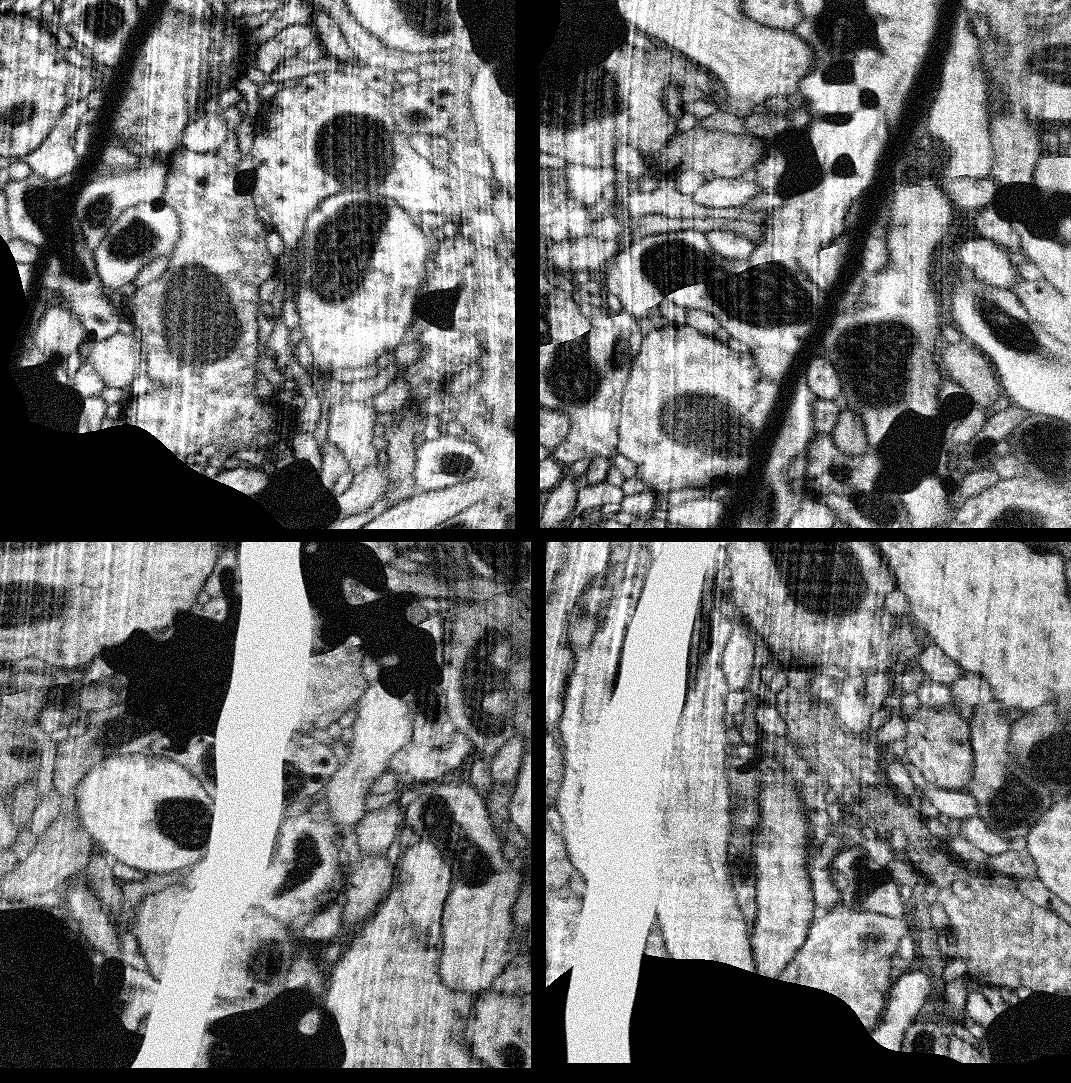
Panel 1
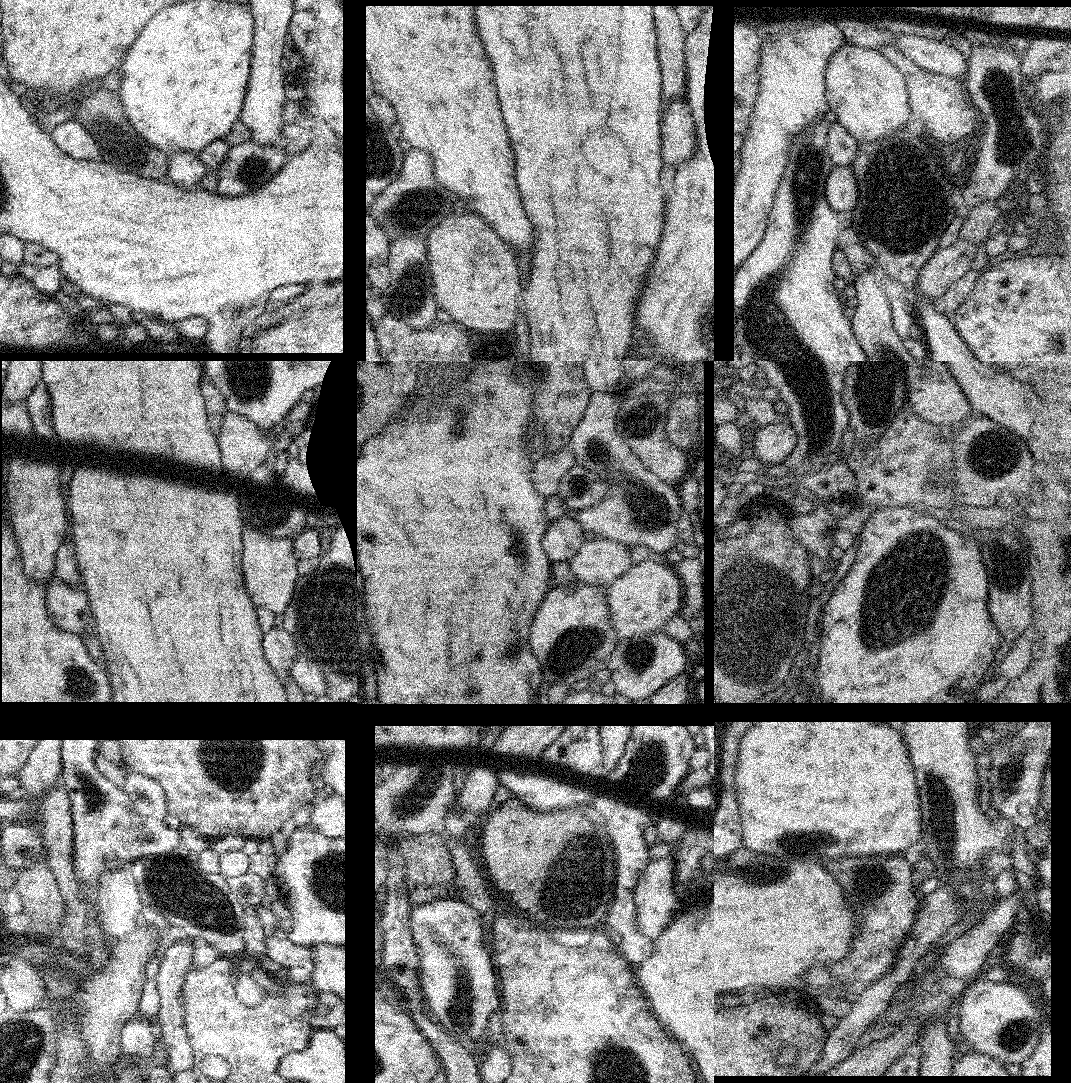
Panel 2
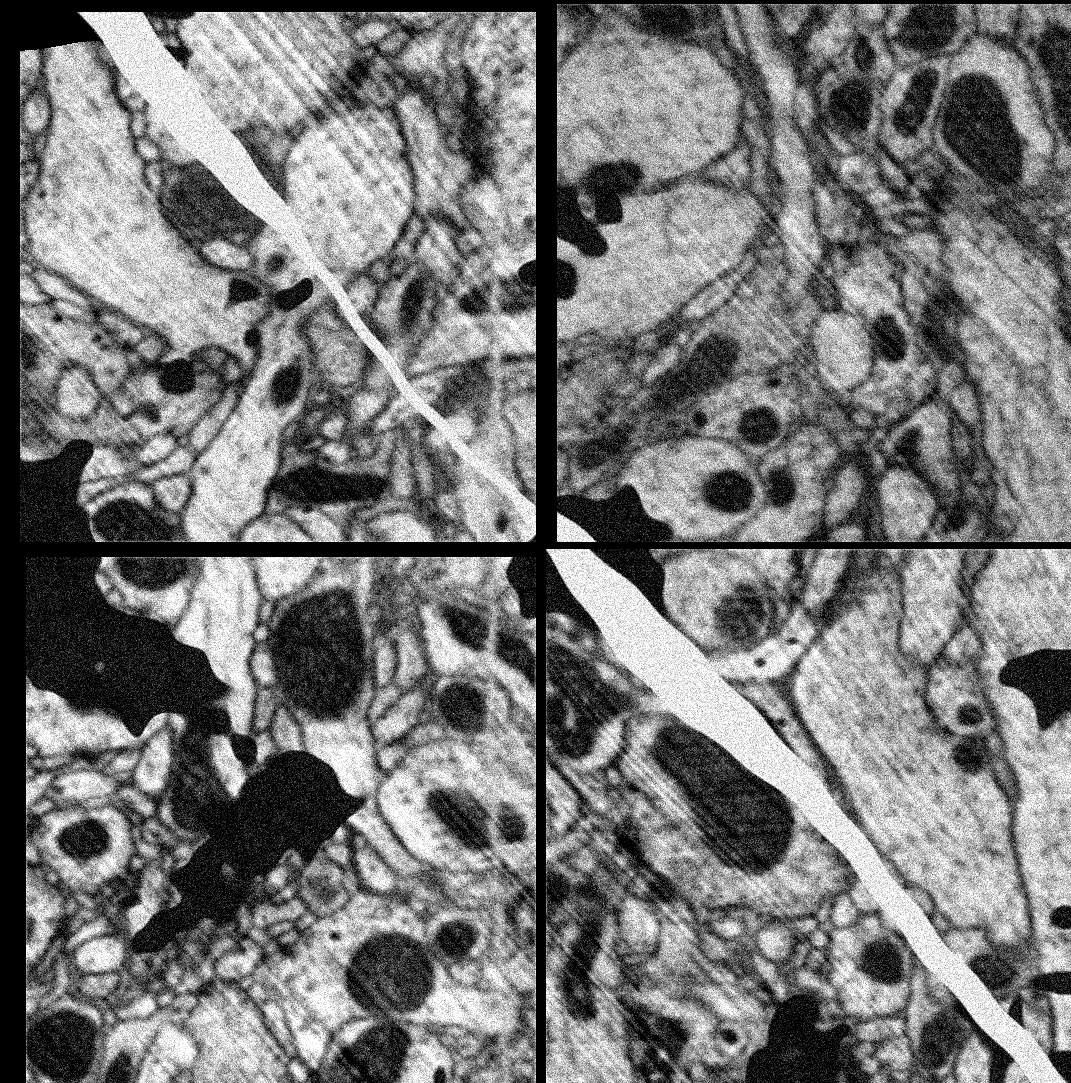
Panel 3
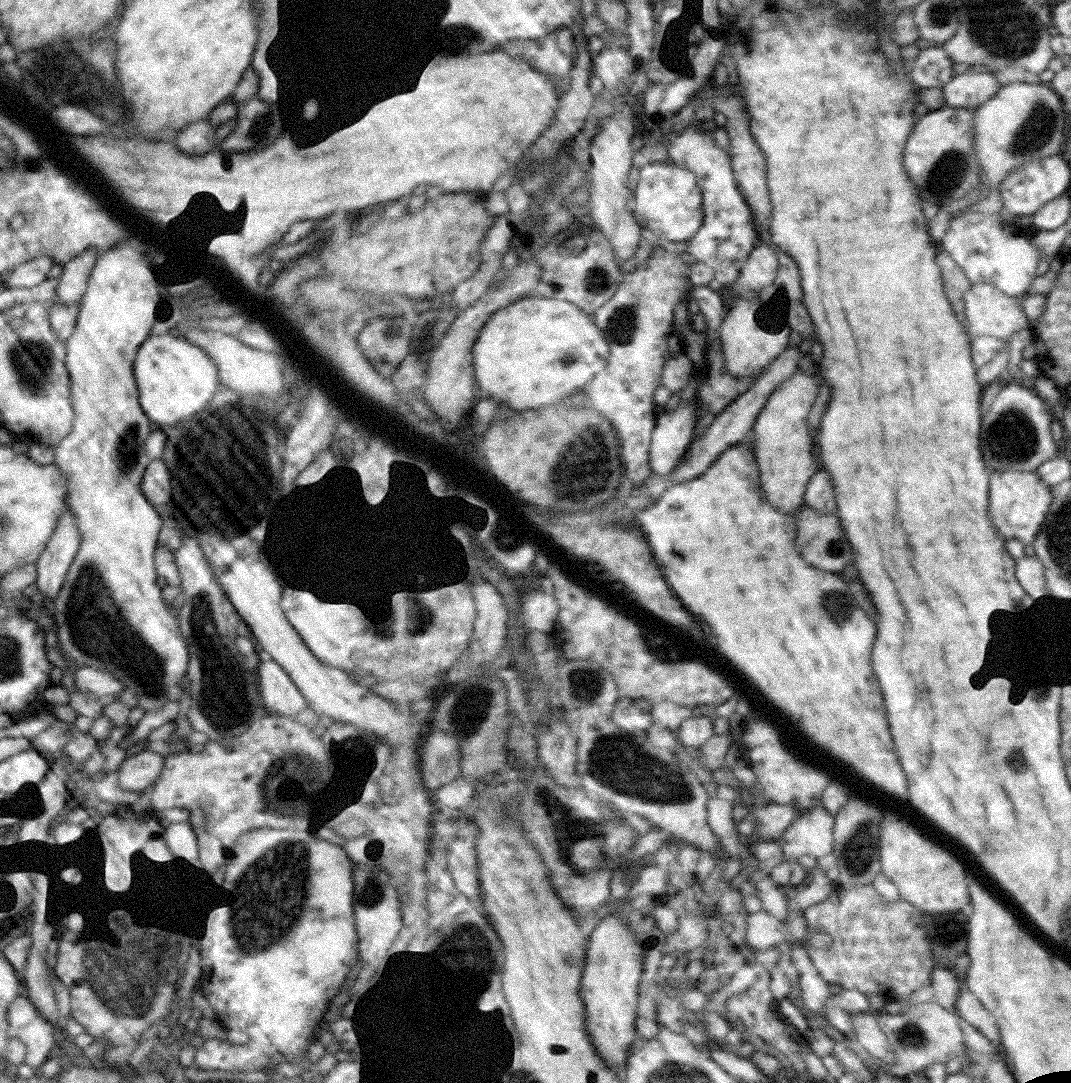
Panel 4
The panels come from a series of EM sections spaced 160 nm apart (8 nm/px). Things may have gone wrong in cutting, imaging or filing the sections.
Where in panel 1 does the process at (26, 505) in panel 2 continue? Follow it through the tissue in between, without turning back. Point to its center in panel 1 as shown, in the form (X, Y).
(480, 940)

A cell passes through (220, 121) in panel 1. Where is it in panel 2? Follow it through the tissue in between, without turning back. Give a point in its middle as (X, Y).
(772, 443)

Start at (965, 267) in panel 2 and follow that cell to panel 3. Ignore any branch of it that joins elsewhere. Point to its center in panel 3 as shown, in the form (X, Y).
(403, 716)

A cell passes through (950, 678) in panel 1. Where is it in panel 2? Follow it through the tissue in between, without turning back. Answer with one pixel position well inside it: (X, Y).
(332, 816)

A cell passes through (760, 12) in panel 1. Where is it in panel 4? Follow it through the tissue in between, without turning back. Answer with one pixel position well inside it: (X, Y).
(77, 122)

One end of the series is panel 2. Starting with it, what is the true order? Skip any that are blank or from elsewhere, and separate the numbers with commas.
2, 4, 3, 1

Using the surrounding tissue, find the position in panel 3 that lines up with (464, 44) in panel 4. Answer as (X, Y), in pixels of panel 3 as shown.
(639, 182)

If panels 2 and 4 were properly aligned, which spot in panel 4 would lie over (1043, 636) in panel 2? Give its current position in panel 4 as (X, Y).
(413, 937)

